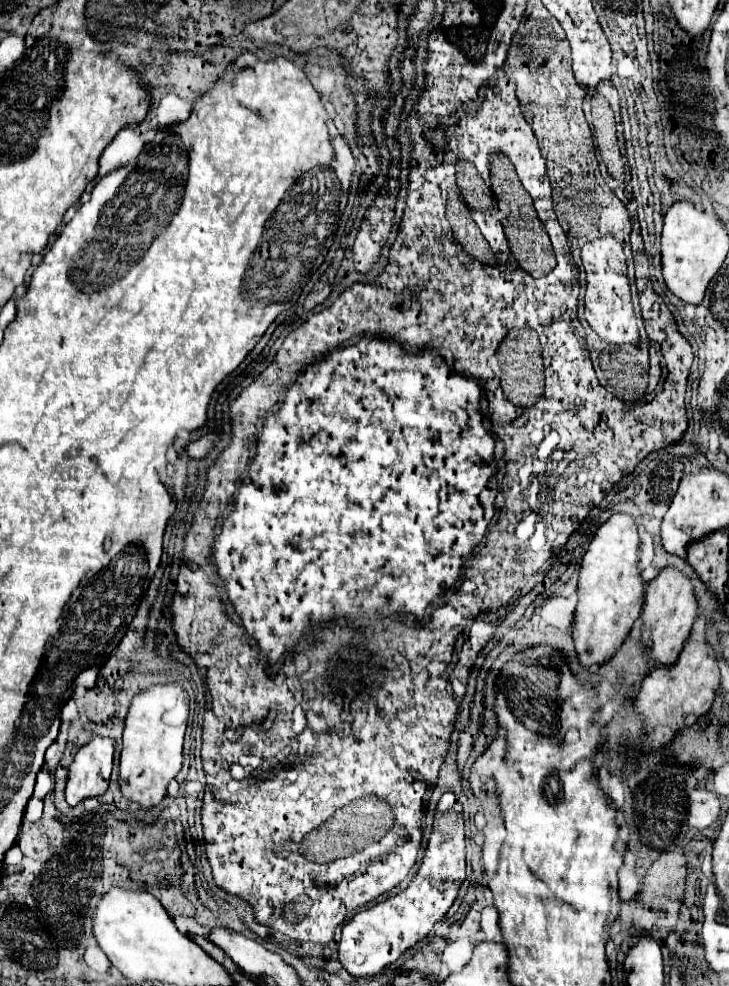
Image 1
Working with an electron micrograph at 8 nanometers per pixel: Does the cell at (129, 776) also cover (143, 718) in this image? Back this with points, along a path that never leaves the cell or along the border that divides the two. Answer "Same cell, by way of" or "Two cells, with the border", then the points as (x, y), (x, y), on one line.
Same cell, by way of (135, 748)

